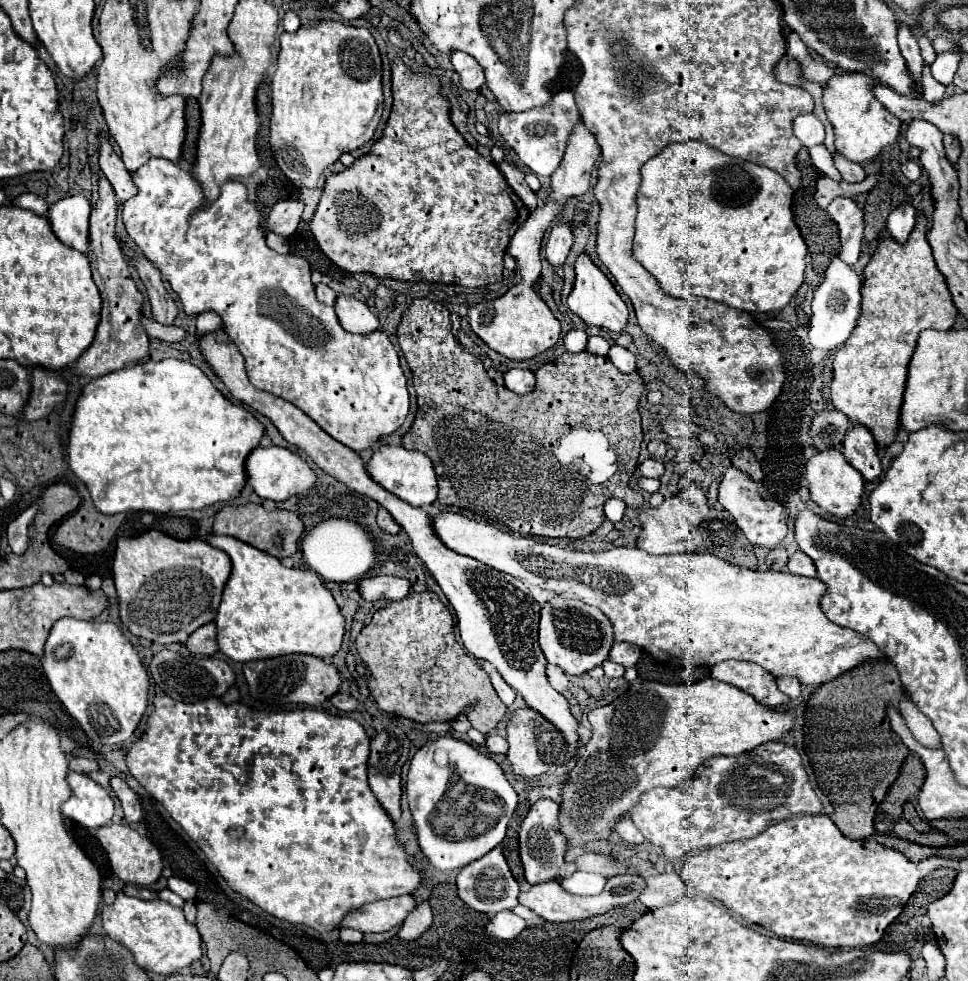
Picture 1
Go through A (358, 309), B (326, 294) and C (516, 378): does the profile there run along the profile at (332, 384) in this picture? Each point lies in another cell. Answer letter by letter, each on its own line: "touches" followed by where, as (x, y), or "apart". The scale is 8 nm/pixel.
A: touches (347, 330)
B: touches (321, 300)
C: apart

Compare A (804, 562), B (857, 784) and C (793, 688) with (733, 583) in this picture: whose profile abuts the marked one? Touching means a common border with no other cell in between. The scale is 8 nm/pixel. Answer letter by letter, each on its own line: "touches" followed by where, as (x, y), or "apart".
A: touches (802, 575)
B: touches (849, 670)
C: touches (792, 676)

